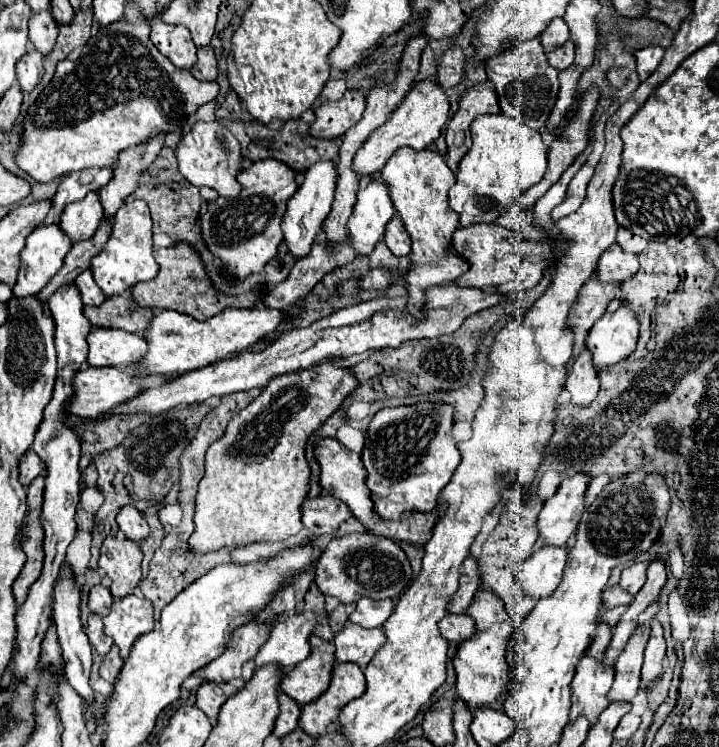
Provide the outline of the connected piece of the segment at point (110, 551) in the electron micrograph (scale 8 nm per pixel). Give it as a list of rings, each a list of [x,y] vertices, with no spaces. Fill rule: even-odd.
[[[118,537],[104,539],[98,565],[106,571],[106,575],[112,581],[110,593],[114,599],[130,595],[132,589],[140,583],[142,579],[140,563],[142,563],[142,551],[138,543]]]

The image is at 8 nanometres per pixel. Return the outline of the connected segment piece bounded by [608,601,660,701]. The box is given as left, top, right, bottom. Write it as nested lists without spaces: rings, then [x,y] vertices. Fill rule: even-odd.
[[[658,601],[640,615],[638,619],[638,629],[630,637],[630,643],[624,647],[622,655],[618,657],[614,669],[616,669],[616,679],[614,687],[608,693],[610,701],[632,701],[632,697],[638,691],[640,685],[640,667],[644,659],[644,649],[646,649],[646,639],[650,639],[650,621],[656,617],[660,611]]]

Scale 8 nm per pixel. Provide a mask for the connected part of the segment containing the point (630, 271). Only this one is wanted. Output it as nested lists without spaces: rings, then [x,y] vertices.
[[[614,243],[602,253],[596,271],[602,281],[626,281],[638,271],[638,255],[626,253],[620,243]]]

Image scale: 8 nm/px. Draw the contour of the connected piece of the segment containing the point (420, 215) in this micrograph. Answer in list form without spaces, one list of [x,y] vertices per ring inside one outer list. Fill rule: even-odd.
[[[412,147],[398,149],[388,163],[382,167],[382,179],[390,185],[390,197],[394,203],[394,209],[404,221],[406,231],[412,237],[412,265],[406,275],[408,283],[408,311],[420,319],[422,307],[424,307],[424,289],[434,285],[452,283],[456,277],[460,277],[468,265],[458,259],[456,255],[450,255],[448,245],[452,241],[452,233],[458,225],[458,213],[450,209],[448,205],[448,189],[454,185],[454,173],[444,161],[444,155],[440,151],[422,149],[416,151]]]

